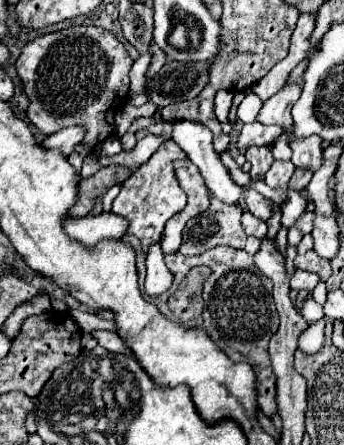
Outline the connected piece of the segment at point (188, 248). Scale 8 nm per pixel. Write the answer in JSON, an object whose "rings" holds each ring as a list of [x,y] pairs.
{"rings":[[[211,197],[211,207],[185,225],[179,253],[201,255],[217,245],[243,249],[247,235],[241,225],[241,215],[243,209],[239,205],[227,205]]]}

